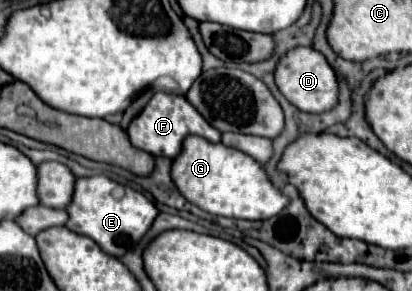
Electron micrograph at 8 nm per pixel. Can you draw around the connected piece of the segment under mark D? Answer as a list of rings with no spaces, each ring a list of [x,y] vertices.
[[[315,48],[289,50],[277,64],[275,82],[281,90],[281,94],[291,104],[295,104],[299,110],[309,112],[309,114],[323,114],[323,112],[331,110],[333,106],[337,106],[337,102],[339,102],[337,76],[333,72],[333,68],[329,66],[329,62],[325,60],[325,56],[321,52],[317,52]]]

